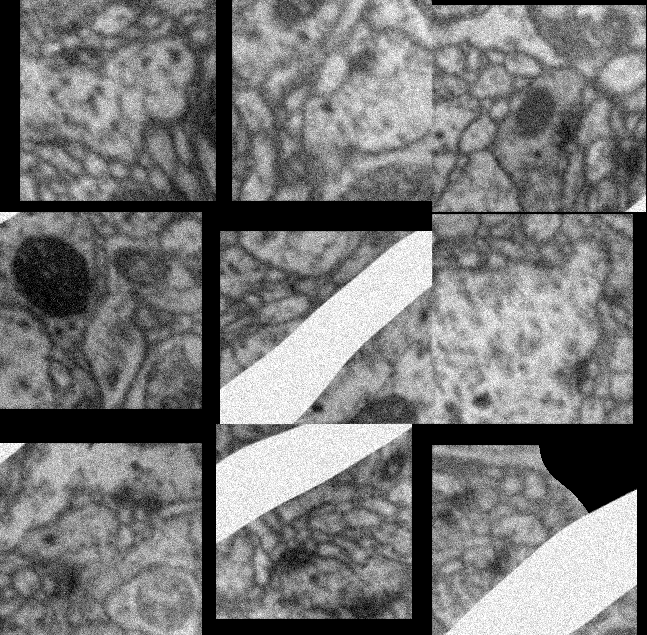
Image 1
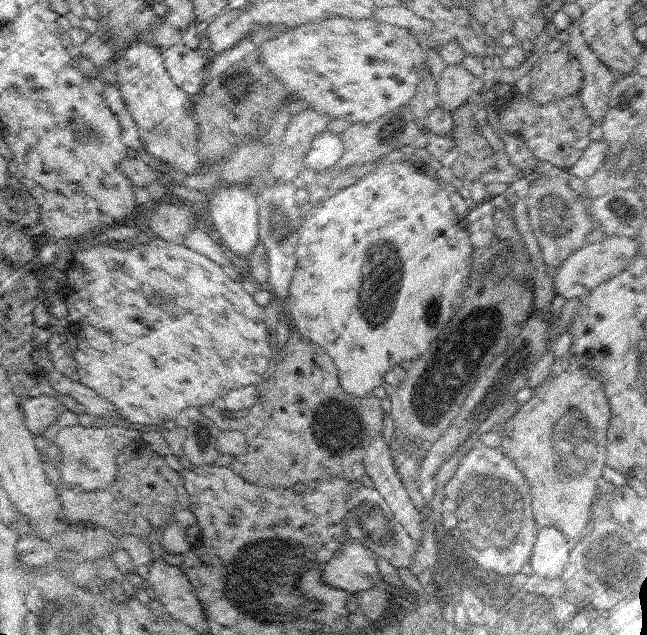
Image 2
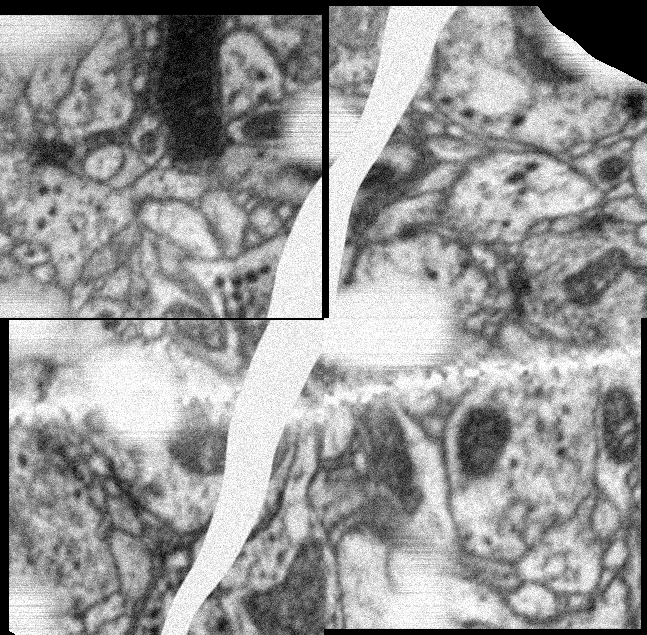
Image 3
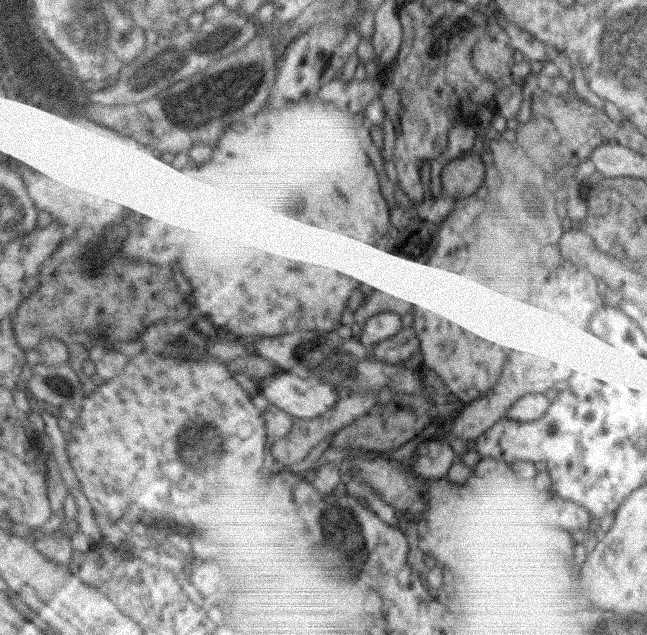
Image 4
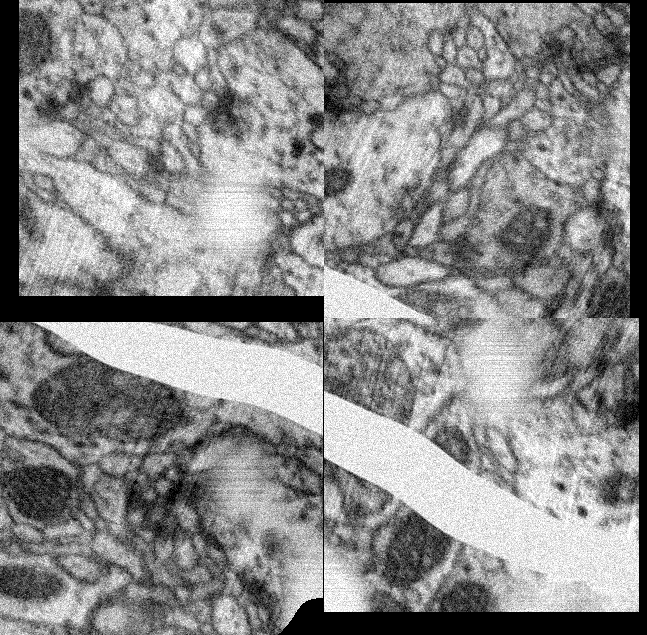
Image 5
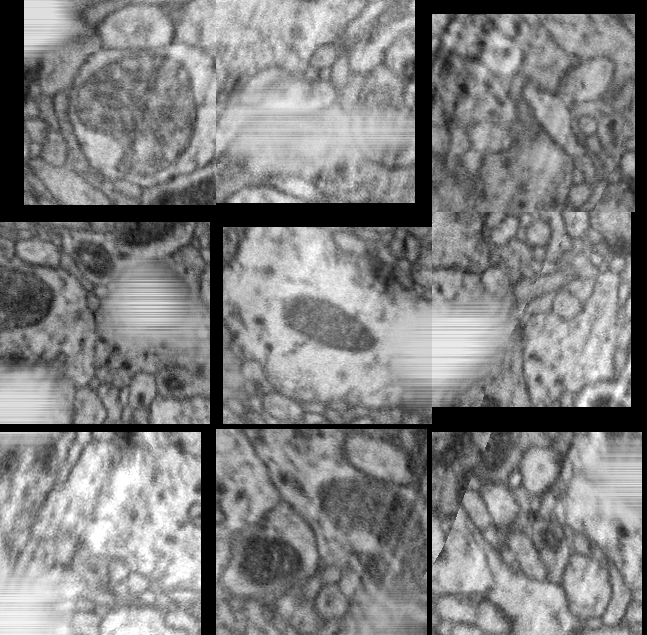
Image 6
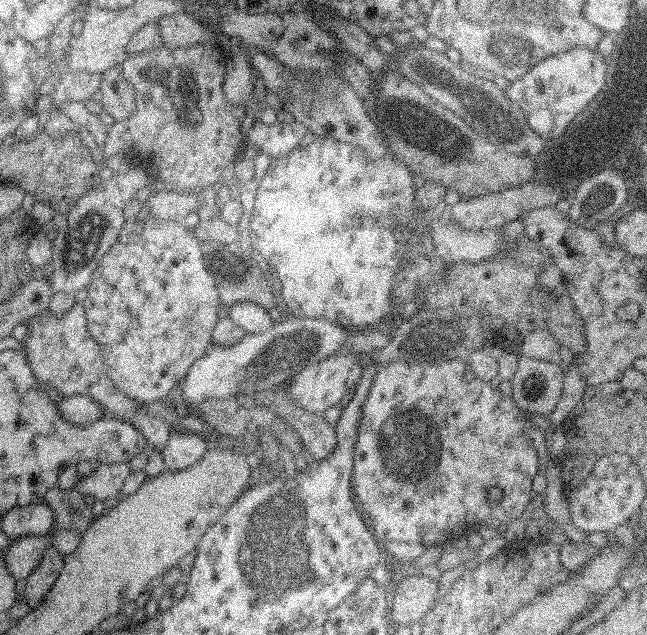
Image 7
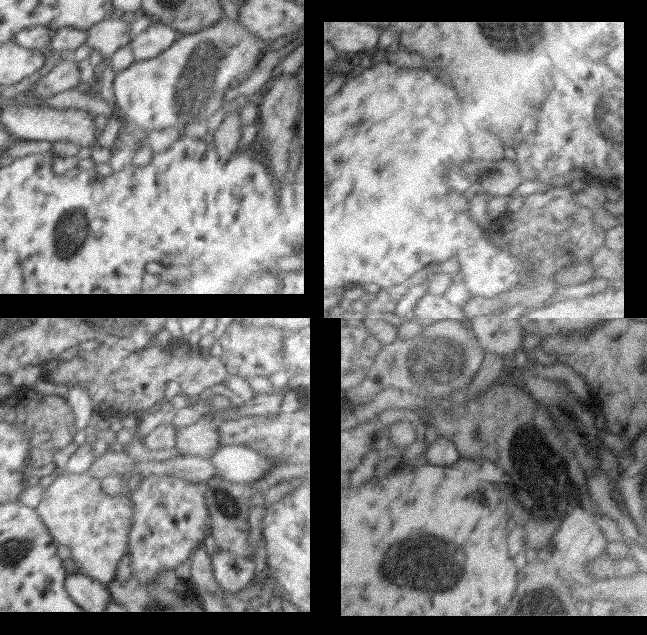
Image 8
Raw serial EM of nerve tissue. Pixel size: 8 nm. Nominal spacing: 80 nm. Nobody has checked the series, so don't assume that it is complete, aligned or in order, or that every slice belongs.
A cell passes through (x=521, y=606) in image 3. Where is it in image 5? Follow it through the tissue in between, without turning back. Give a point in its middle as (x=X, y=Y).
(x=588, y=228)

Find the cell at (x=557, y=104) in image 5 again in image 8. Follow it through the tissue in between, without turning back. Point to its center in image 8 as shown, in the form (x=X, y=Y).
(x=80, y=516)

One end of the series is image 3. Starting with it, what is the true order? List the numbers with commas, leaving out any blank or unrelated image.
3, 7, 4, 2, 8, 1, 6, 5

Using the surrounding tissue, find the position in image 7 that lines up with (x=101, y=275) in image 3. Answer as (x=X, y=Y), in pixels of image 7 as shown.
(x=568, y=345)

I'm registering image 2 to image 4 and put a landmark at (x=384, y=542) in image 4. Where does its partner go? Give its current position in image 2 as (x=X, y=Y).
(x=100, y=94)

